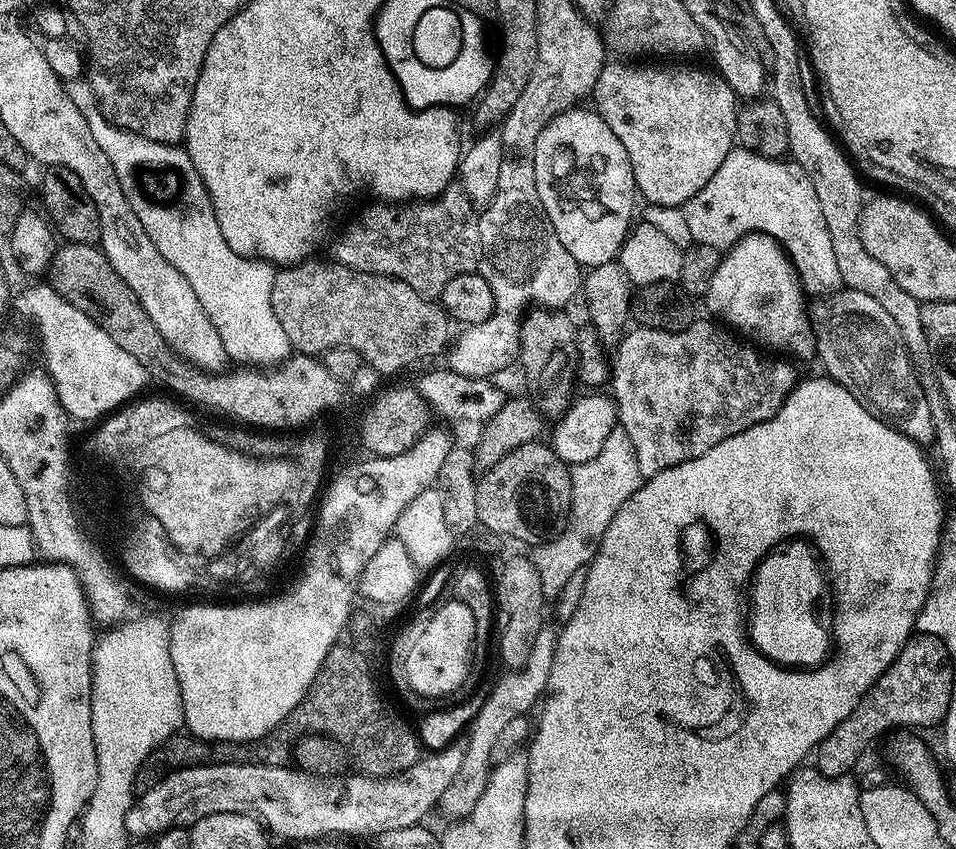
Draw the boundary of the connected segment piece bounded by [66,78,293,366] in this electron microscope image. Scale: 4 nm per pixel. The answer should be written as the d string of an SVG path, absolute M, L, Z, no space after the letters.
M87 79L69 80L66 87L74 106L82 110L82 118L86 118L86 126L90 126L94 142L98 142L98 146L106 150L106 158L110 158L118 174L118 182L122 182L122 190L126 190L126 198L130 198L130 206L134 206L134 214L138 214L138 222L146 226L150 242L158 246L158 254L162 254L162 258L166 258L166 262L170 262L170 266L174 266L174 270L178 270L178 274L182 274L186 282L190 282L194 294L198 294L202 310L206 310L210 322L214 322L214 330L218 330L218 338L222 338L222 346L226 350L228 360L248 366L270 366L275 362L287 360L293 346L290 338L286 338L286 330L282 330L282 322L278 322L278 314L274 314L272 309L272 287L277 269L267 260L240 256L234 250L230 250L226 238L222 238L218 218L214 218L210 194L198 170L194 170L194 162L190 162L187 151L174 144L150 142L138 134L111 124L100 111L100 103L96 101L92 85Z

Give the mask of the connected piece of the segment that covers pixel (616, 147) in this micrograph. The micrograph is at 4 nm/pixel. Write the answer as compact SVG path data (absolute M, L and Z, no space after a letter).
M577 106L555 116L538 134L534 178L538 198L542 198L558 242L585 269L613 263L633 227L632 207L638 201L638 193L626 146L618 142L618 134L606 126L600 113Z

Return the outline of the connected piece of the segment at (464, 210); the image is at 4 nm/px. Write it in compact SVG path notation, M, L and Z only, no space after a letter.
M453 182L436 196L416 198L411 202L375 202L364 208L332 244L331 259L337 264L375 276L401 280L420 296L435 301L446 290L446 284L460 274L475 272L480 267L480 212L463 185Z

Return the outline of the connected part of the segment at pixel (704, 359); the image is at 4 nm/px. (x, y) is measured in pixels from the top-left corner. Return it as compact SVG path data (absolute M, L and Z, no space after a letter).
M700 318L697 319L696 323L681 332L667 332L666 330L654 330L653 328L636 326L633 327L633 332L632 329L625 331L620 338L619 344L615 345L614 352L616 352L616 357L612 360L612 366L610 365L610 387L612 386L610 395L616 401L616 415L619 427L624 428L626 434L630 434L630 442L634 445L634 454L638 454L638 470L641 477L647 478L658 474L662 470L666 470L670 466L678 466L682 462L690 462L690 458L698 458L702 454L706 454L706 450L718 446L718 442L738 434L758 422L766 422L768 417L777 412L779 408L784 407L784 399L798 383L798 375L796 376L795 370L788 365L791 363L787 359L776 358L776 361L763 360L755 352L757 349L751 343L745 342L743 339L740 339L741 341L735 340L732 337L735 335L731 331L725 330L719 323L711 323L707 324L704 318Z

